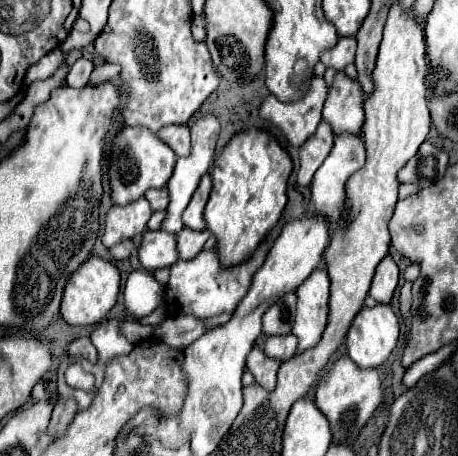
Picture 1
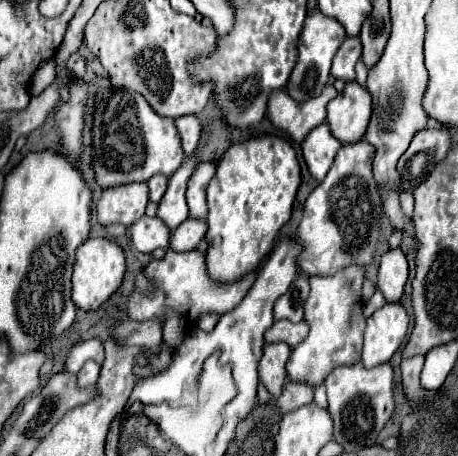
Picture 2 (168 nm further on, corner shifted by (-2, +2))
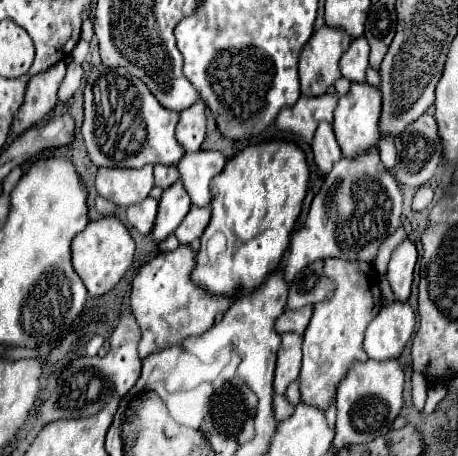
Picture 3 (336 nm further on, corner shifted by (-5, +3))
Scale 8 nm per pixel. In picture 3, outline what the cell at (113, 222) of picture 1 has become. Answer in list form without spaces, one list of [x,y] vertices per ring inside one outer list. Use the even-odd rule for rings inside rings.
[[[144,165],[140,169],[100,167],[96,175],[96,191],[122,207],[140,203],[154,187],[152,167],[154,165]]]

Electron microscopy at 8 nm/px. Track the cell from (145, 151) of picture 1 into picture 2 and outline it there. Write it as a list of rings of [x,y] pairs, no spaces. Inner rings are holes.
[[[97,88],[93,122],[93,168],[101,188],[147,182],[155,174],[171,176],[185,158],[179,132],[171,118],[163,118],[137,92]]]

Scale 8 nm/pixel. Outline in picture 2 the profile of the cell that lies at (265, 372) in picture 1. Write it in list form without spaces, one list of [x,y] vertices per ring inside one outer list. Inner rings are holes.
[[[283,342],[265,344],[263,348],[263,358],[259,362],[259,378],[275,398],[283,392],[283,386],[287,380],[285,364],[289,360],[289,354],[291,354],[291,348]]]

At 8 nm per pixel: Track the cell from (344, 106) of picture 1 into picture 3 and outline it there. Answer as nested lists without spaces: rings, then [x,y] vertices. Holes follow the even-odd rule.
[[[352,83],[350,91],[340,97],[338,107],[334,111],[334,133],[344,157],[356,157],[378,145],[380,113],[382,113],[382,95],[378,87],[372,87],[368,83]]]

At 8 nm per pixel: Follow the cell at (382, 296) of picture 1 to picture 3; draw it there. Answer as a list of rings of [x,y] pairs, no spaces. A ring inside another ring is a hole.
[[[410,239],[400,243],[392,253],[392,259],[388,265],[388,281],[398,301],[408,301],[410,297],[416,259],[418,259],[416,245]]]

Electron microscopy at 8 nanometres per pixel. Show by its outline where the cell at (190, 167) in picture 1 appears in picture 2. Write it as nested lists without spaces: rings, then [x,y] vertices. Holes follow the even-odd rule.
[[[197,152],[189,158],[185,158],[181,162],[181,168],[177,168],[177,172],[169,178],[167,192],[159,202],[157,218],[163,220],[171,230],[175,230],[181,222],[185,222],[189,218],[187,202],[185,202],[185,188],[187,188],[189,176],[193,174],[193,168],[197,168],[197,164],[199,164]]]

